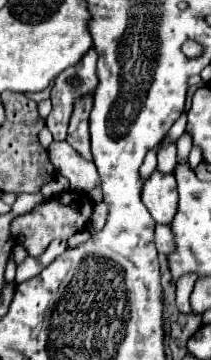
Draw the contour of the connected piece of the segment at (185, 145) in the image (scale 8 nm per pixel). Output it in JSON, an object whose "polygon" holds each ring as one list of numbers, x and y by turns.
{"polygon":[[185,132,185,134,179,138,179,142,177,142,177,159,179,161,188,161,191,148,193,148,191,138,189,138,189,134]]}

